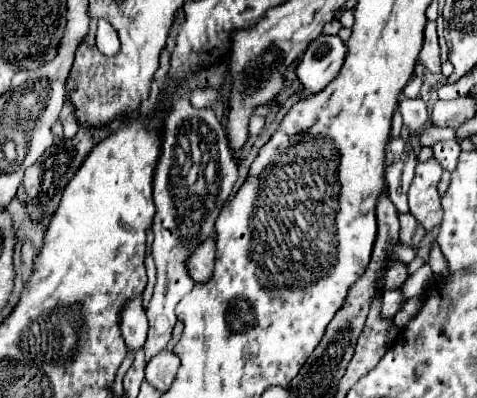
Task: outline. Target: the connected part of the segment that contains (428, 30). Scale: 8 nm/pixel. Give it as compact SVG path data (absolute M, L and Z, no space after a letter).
M428 20L424 28L424 48L420 52L420 62L434 74L440 74L440 48L438 48L438 34L436 22Z

